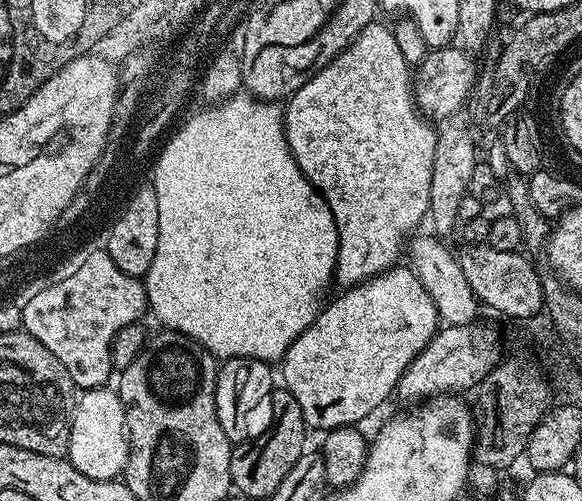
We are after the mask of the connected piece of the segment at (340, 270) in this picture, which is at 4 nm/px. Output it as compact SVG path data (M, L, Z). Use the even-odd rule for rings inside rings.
M379 20L370 22L325 69L320 68L314 71L308 77L307 83L290 95L285 106L287 136L288 139L294 140L291 142L291 155L294 156L295 163L299 165L303 175L315 185L319 195L329 204L339 229L339 255L335 265L334 281L336 283L340 282L340 287L343 288L358 286L360 282L366 282L367 279L374 278L375 275L384 274L385 271L392 269L398 263L395 261L398 260L399 253L402 250L404 253L405 243L416 233L414 230L418 228L419 221L428 217L430 208L430 184L433 175L434 149L437 148L436 127L417 109L417 101L413 93L412 67L408 66L400 48L397 46L394 29L390 25L388 27L382 26L381 22Z

